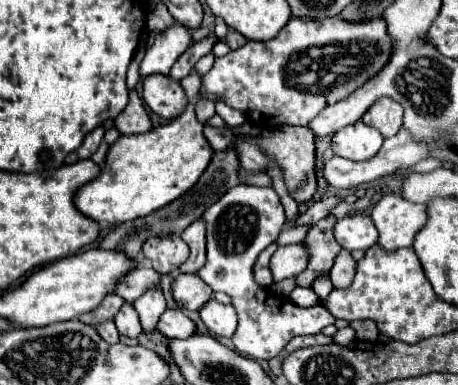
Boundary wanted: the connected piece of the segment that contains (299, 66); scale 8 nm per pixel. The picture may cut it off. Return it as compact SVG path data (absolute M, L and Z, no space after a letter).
M290 18L288 24L278 32L278 36L266 40L266 42L246 42L242 48L238 50L232 50L228 52L224 58L216 58L214 60L214 66L208 74L202 76L202 86L208 94L214 94L218 96L220 102L228 104L230 108L242 112L250 122L258 124L258 126L282 126L282 124L288 124L288 126L306 126L320 110L336 104L338 100L344 100L348 98L348 94L352 94L354 90L358 90L360 86L364 86L370 78L374 78L390 60L392 56L392 38L388 36L388 26L386 26L386 20L384 18L376 18L376 20L366 20L366 22L348 22L348 20L342 20L342 18L324 18L320 22L316 20L310 20L310 18Z

